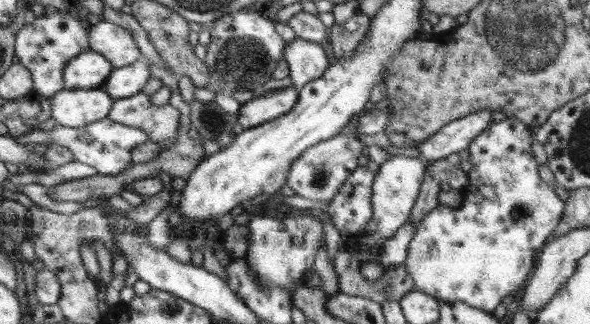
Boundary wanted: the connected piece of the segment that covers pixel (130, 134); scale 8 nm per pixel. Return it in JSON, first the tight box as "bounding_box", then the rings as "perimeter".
{"bounding_box":[16,117,149,175],"perimeter":[[[108,117],[102,121],[96,121],[90,125],[70,128],[56,124],[54,129],[49,131],[36,131],[17,135],[16,142],[27,146],[29,144],[47,144],[53,142],[60,146],[66,146],[73,151],[75,160],[93,166],[103,175],[116,175],[122,171],[131,160],[131,150],[149,140],[149,134],[145,133],[140,127],[126,126],[124,123],[116,122]]]}

